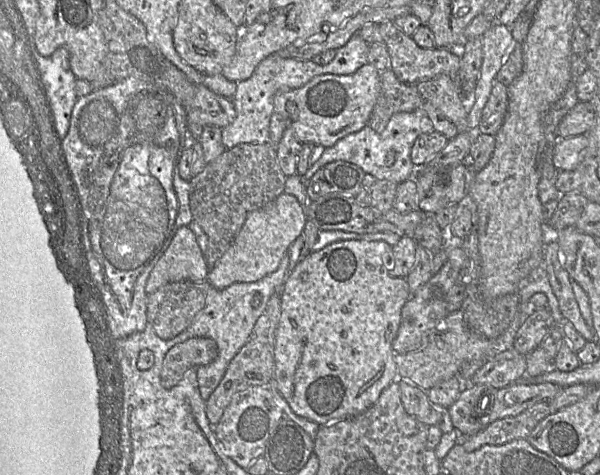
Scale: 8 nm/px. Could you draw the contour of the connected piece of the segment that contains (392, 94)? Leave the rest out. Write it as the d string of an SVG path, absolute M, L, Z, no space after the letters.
M392 69L384 70L380 73L380 92L368 125L382 132L393 114L413 112L421 108L423 102L416 84L400 81Z

